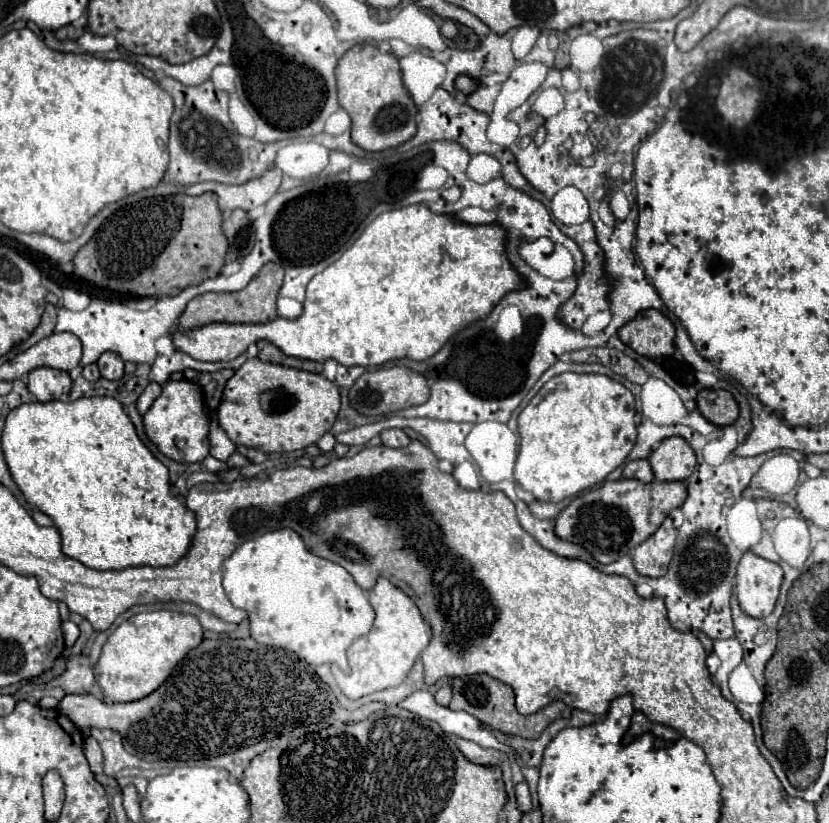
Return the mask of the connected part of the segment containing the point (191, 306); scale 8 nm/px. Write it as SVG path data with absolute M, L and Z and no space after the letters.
M268 263L242 291L198 295L188 303L188 307L184 309L184 315L180 315L178 331L184 333L188 329L196 329L208 323L268 323L276 319L278 317L276 299L282 285L282 277L284 277L284 269L278 263Z

